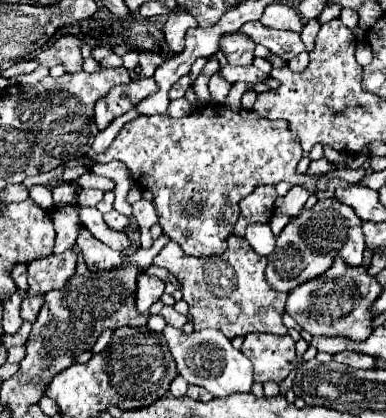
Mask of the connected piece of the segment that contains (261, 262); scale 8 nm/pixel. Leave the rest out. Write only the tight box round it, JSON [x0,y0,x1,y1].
[154,236,288,340]

